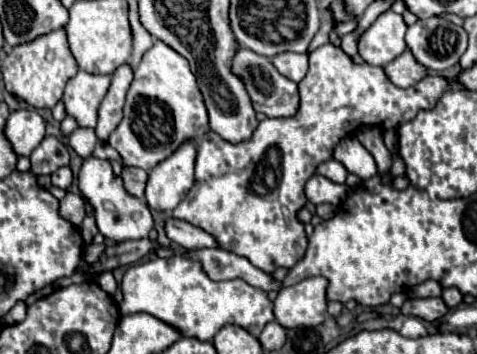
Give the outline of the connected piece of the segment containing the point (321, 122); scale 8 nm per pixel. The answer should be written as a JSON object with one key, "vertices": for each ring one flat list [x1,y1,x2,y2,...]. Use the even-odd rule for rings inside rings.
{"vertices":[[325,44,309,54,309,72,305,80,299,82,301,108,297,116,281,120,265,118,259,122,253,136,239,144,231,144,215,132,207,132,203,136,197,148,195,184,187,192,185,200,173,210,173,218,205,230,217,240,219,248,247,258,265,274,273,274,277,268,293,268,305,256,309,246,309,238,297,218,297,212,307,202,303,186,315,174,317,166,331,158,337,140,355,134,361,124,379,126,383,130,399,128,413,120,419,110,433,110,449,88,449,80,443,76,425,76,411,88,399,88,389,80,381,66,371,66,367,62,355,64,341,48]]}

